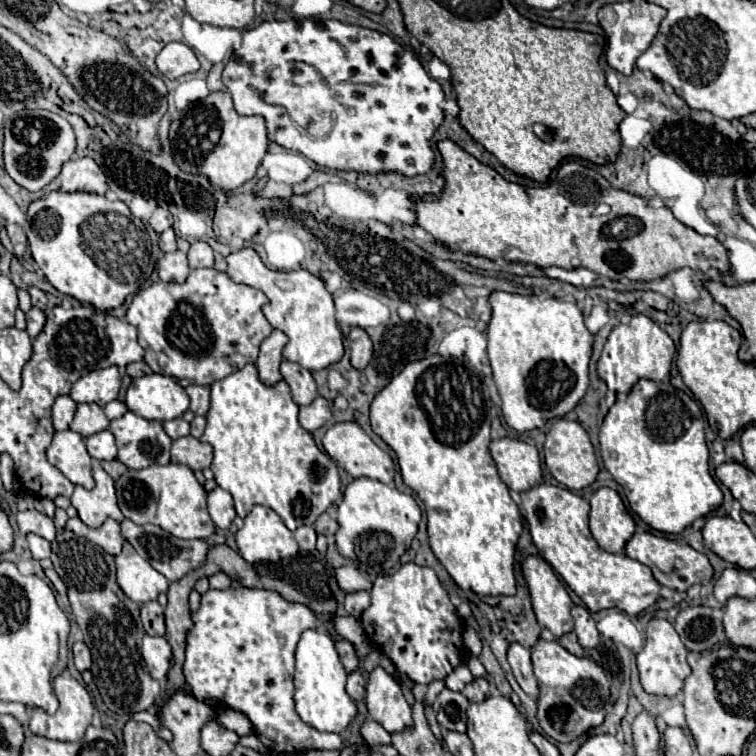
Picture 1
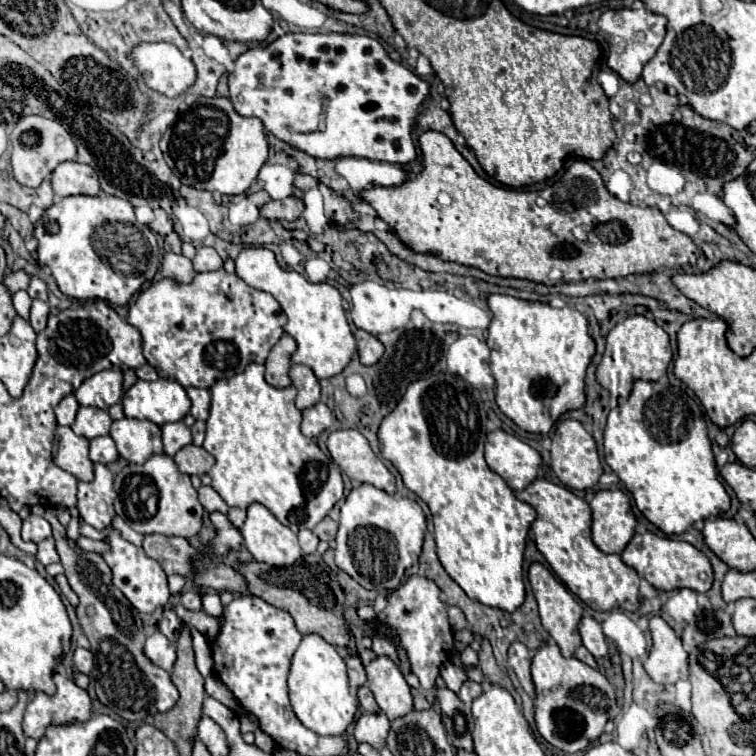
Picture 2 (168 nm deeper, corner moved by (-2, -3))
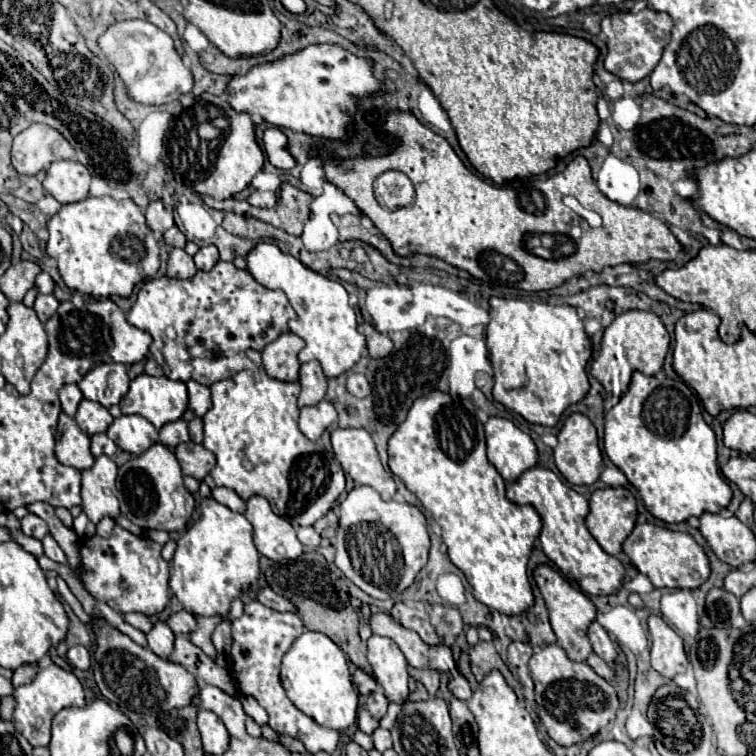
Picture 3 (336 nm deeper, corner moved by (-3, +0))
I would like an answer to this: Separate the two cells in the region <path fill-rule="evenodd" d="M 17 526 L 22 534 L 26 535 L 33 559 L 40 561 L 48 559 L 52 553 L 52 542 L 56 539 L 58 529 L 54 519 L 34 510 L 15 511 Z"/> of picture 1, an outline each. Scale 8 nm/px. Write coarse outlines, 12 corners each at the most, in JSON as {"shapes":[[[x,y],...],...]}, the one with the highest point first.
{"shapes":[[[34,510],[15,511],[24,535],[37,534],[50,544],[58,529],[54,519]],[[26,535],[33,559],[48,559],[52,553],[52,545],[37,536]]]}

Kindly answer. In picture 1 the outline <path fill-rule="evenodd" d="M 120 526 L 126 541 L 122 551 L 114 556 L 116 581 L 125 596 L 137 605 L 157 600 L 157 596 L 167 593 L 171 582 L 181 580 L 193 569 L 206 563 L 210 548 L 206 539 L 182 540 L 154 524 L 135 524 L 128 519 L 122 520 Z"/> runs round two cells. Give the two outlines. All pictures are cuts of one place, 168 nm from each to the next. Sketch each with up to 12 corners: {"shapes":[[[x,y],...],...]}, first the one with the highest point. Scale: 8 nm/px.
{"shapes":[[[120,522],[137,554],[175,582],[206,563],[206,539]],[[125,541],[114,559],[119,588],[137,605],[171,581]]]}

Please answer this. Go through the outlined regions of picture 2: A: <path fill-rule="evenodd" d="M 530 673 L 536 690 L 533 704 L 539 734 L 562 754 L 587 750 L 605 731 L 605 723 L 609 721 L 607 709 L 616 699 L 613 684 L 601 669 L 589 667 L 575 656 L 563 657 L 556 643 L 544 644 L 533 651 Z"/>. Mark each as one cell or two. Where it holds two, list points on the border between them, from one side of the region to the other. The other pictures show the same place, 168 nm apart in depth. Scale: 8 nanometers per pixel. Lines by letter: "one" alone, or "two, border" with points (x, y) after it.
A: one

